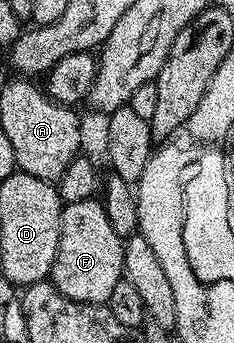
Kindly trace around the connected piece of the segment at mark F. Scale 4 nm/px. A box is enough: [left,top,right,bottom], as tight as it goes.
[52,197,124,305]

